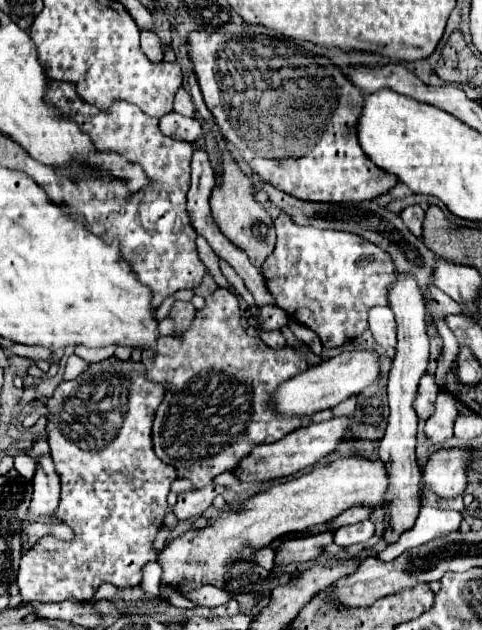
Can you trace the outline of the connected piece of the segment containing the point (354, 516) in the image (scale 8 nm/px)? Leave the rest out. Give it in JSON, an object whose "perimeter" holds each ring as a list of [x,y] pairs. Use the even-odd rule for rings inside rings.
{"perimeter":[[[353,507],[353,509],[343,511],[341,515],[337,515],[333,521],[329,521],[329,527],[339,529],[341,525],[351,525],[351,523],[365,521],[365,519],[369,519],[369,515],[371,515],[371,511],[367,507]]]}

